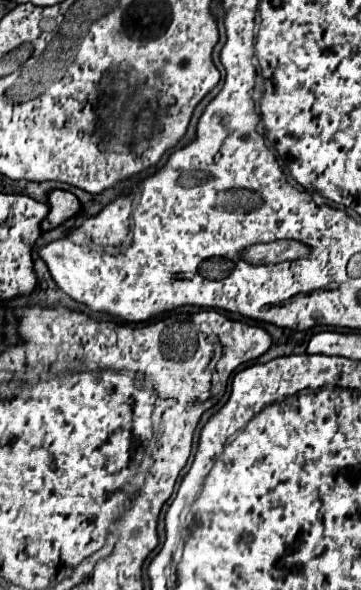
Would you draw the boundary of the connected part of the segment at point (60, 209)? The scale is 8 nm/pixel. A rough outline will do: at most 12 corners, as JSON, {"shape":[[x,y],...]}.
{"shape":[[65,190],[49,194],[45,230],[81,212],[77,196]]}

